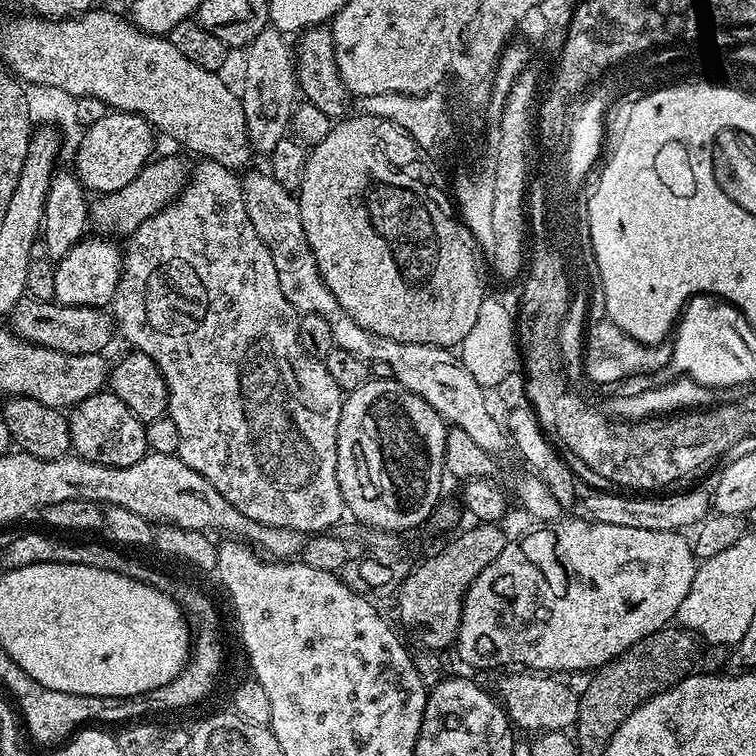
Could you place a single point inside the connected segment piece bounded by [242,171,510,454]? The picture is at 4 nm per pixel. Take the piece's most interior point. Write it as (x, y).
(440, 379)

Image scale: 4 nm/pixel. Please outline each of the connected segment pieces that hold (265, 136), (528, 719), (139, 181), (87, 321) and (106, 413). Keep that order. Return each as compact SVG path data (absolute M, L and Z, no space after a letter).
M269 26L246 45L247 52L248 57L244 60L242 108L246 114L248 141L257 153L270 154L276 143L285 139L289 131L294 111L292 99L298 96L294 48L287 35Z
M526 670L509 672L512 673L499 678L496 692L501 705L508 714L509 721L517 729L525 728L530 732L529 734L539 734L563 732L575 725L580 709L580 696L564 686L559 677Z
M164 156L161 160L153 158L144 165L144 169L134 178L134 182L122 186L122 190L97 195L88 205L88 219L93 225L109 228L113 232L109 232L113 237L131 237L132 233L138 230L138 226L146 222L146 218L160 212L183 192L189 175L189 165L184 165L184 160L180 156Z
M33 298L19 300L6 317L13 332L31 344L46 346L62 354L94 356L103 353L114 336L114 317L111 311L90 306L74 306Z
M110 390L95 392L90 398L78 402L67 413L68 429L75 455L102 466L134 466L150 449L146 442L146 424L132 413L130 406L122 402Z

